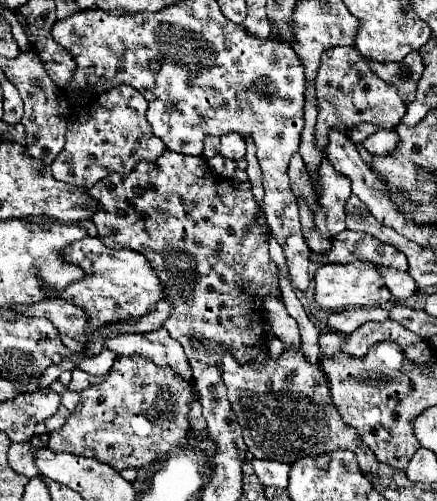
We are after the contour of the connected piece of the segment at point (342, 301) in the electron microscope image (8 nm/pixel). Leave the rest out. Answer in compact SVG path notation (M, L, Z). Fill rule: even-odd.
M354 261L354 263L326 263L318 267L314 275L314 301L324 311L342 311L348 307L380 307L390 299L390 291L382 285L382 277L378 275L374 265Z

